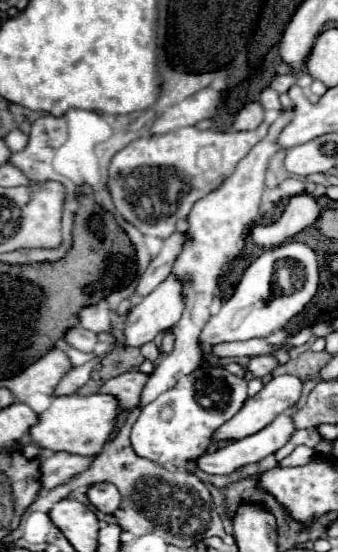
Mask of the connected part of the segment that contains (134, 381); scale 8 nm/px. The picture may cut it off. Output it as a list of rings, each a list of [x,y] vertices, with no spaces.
[[[127,372],[121,376],[115,376],[107,380],[101,388],[99,394],[109,394],[117,398],[117,406],[121,410],[133,410],[135,404],[139,402],[139,392],[143,390],[143,384],[147,382],[147,374],[143,372]]]

